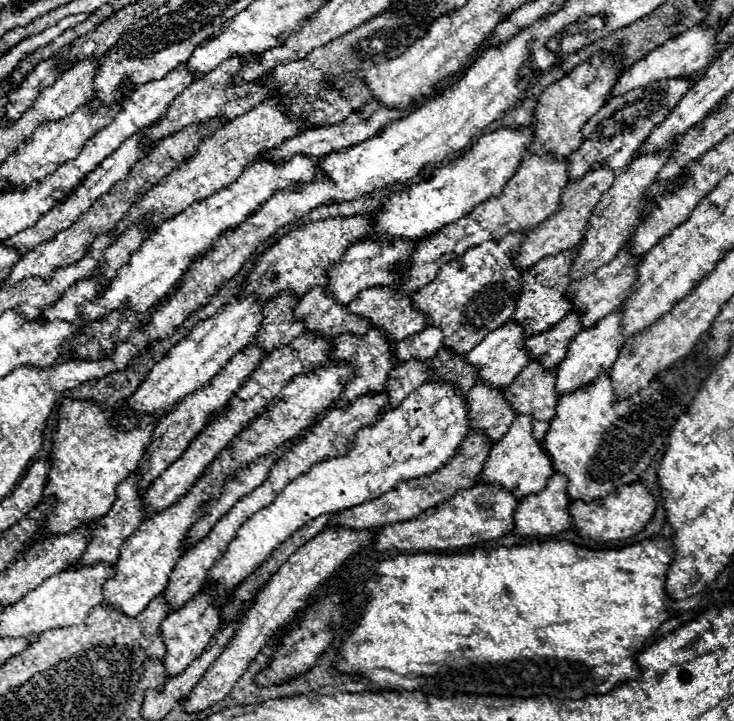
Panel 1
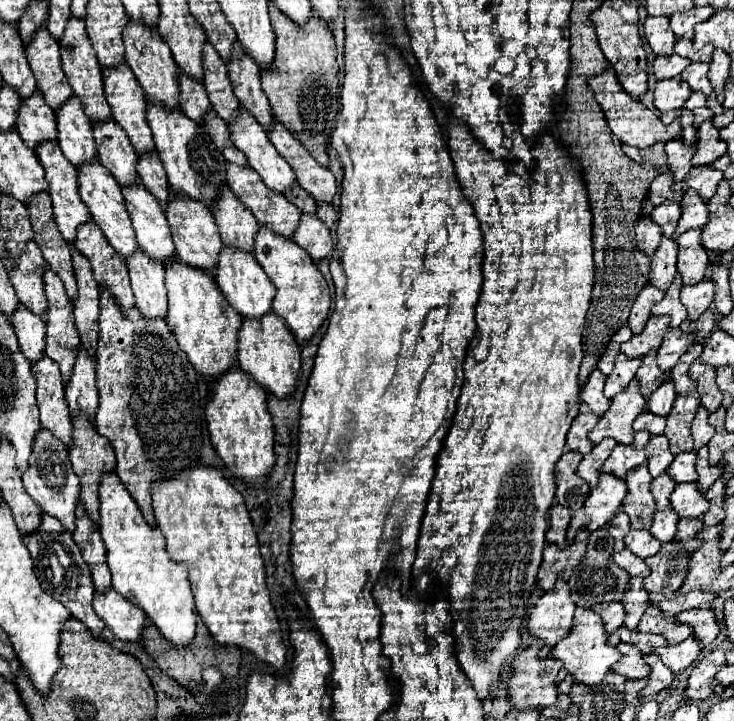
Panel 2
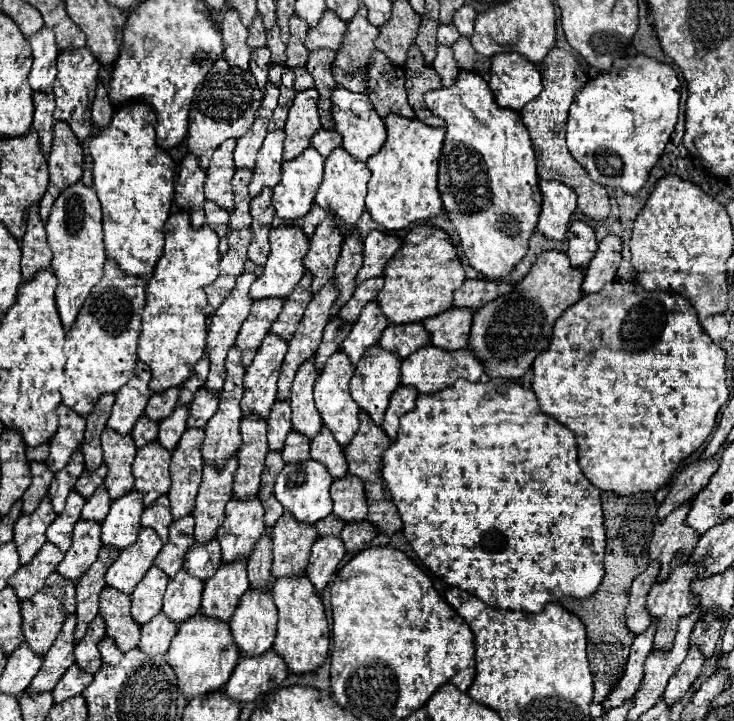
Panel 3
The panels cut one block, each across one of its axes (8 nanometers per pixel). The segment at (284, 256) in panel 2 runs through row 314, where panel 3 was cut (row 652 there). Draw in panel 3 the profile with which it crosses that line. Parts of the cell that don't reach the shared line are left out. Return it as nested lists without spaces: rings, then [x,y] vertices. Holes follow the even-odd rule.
[[[306,574],[298,578],[278,578],[272,586],[272,594],[278,606],[278,634],[274,640],[274,650],[284,658],[294,674],[316,670],[326,660],[330,644],[330,630],[320,594]]]

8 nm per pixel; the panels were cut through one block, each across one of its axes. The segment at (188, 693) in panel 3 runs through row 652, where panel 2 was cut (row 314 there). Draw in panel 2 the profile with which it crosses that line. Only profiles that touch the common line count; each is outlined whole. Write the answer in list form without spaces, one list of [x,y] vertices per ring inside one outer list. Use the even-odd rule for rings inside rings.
[[[172,258],[164,264],[166,268],[166,290],[168,290],[168,314],[166,322],[174,332],[180,348],[188,354],[194,370],[208,378],[218,378],[236,366],[238,328],[242,316],[226,302],[214,276],[204,270],[194,270]]]

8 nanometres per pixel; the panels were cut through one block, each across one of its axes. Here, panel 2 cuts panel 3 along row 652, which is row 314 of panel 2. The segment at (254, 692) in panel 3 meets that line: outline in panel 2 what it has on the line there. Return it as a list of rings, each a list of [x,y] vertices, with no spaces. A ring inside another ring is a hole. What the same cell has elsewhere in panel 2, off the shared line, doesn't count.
[[[272,310],[258,320],[242,322],[238,330],[238,366],[278,398],[294,392],[300,372],[300,346],[286,322]]]

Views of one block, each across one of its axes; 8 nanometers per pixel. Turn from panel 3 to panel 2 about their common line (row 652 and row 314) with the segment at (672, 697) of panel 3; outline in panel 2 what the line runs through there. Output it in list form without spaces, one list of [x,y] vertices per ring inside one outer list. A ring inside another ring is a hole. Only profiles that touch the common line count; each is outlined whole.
[[[702,280],[696,286],[684,286],[680,292],[680,302],[688,310],[688,320],[698,320],[708,306],[712,304],[714,298],[714,284],[708,280]]]

